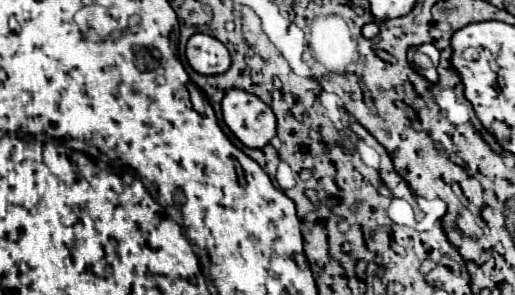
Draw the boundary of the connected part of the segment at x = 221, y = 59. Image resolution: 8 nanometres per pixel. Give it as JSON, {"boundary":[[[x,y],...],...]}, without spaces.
{"boundary":[[[195,33],[187,43],[187,61],[197,73],[217,75],[229,69],[231,55],[219,39]]]}

